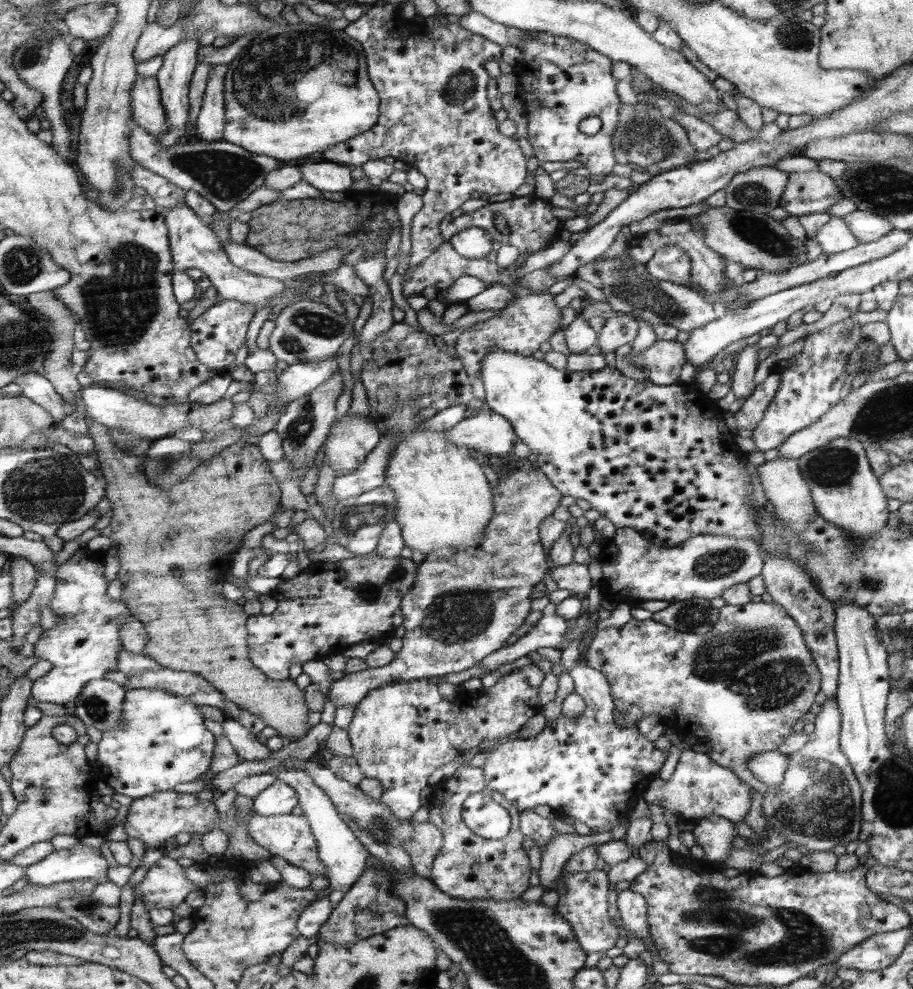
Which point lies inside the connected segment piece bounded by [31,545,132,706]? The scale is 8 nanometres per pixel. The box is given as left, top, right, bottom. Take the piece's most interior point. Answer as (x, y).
(86, 646)

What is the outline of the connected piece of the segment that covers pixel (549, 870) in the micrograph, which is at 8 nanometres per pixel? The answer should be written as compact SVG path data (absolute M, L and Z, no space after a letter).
M611 831L579 835L559 832L542 850L539 885L544 891L554 891L557 878L569 858L576 852L592 844L601 844L613 839Z

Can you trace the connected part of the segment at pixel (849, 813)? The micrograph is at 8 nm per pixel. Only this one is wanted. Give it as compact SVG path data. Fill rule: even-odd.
M827 700L821 706L814 720L814 731L809 734L810 740L804 748L789 756L789 769L785 772L782 784L763 788L762 810L772 824L770 830L782 832L786 842L804 844L810 851L832 851L835 846L846 846L852 840L859 838L864 822L861 801L864 791L853 771L849 759L841 750L841 712L836 700Z

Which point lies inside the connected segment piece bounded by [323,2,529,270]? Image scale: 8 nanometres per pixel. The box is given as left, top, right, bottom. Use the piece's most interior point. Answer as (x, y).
(435, 117)

